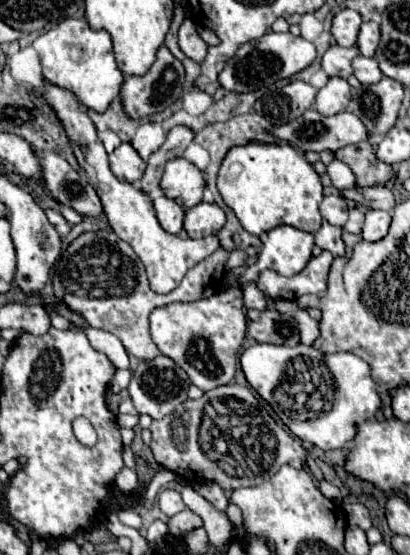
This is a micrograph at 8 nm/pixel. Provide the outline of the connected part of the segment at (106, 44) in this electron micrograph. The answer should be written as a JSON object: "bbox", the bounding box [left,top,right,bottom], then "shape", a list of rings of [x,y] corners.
{"bbox":[33,18,125,112],"shape":[[[64,18],[55,28],[45,31],[35,42],[33,48],[41,56],[43,76],[77,96],[81,104],[95,112],[105,112],[115,96],[119,96],[121,84],[125,80],[123,72],[117,68],[111,36],[105,30],[91,30],[83,19]]]}

